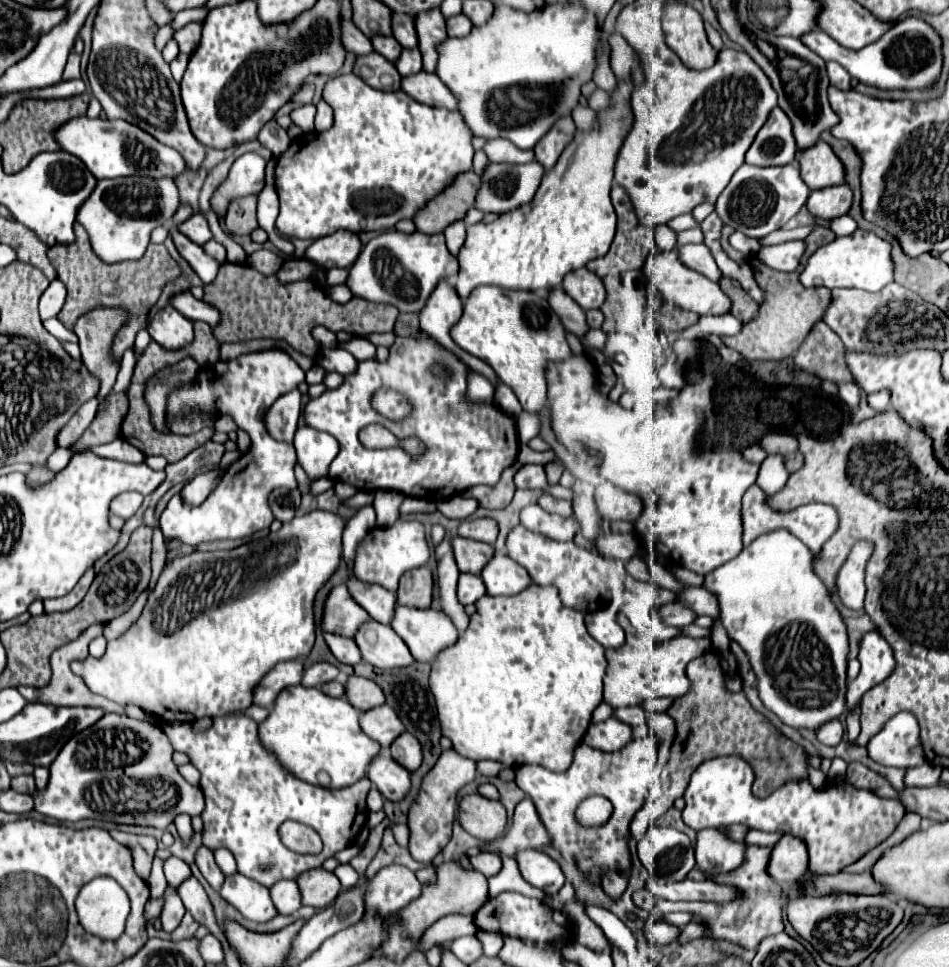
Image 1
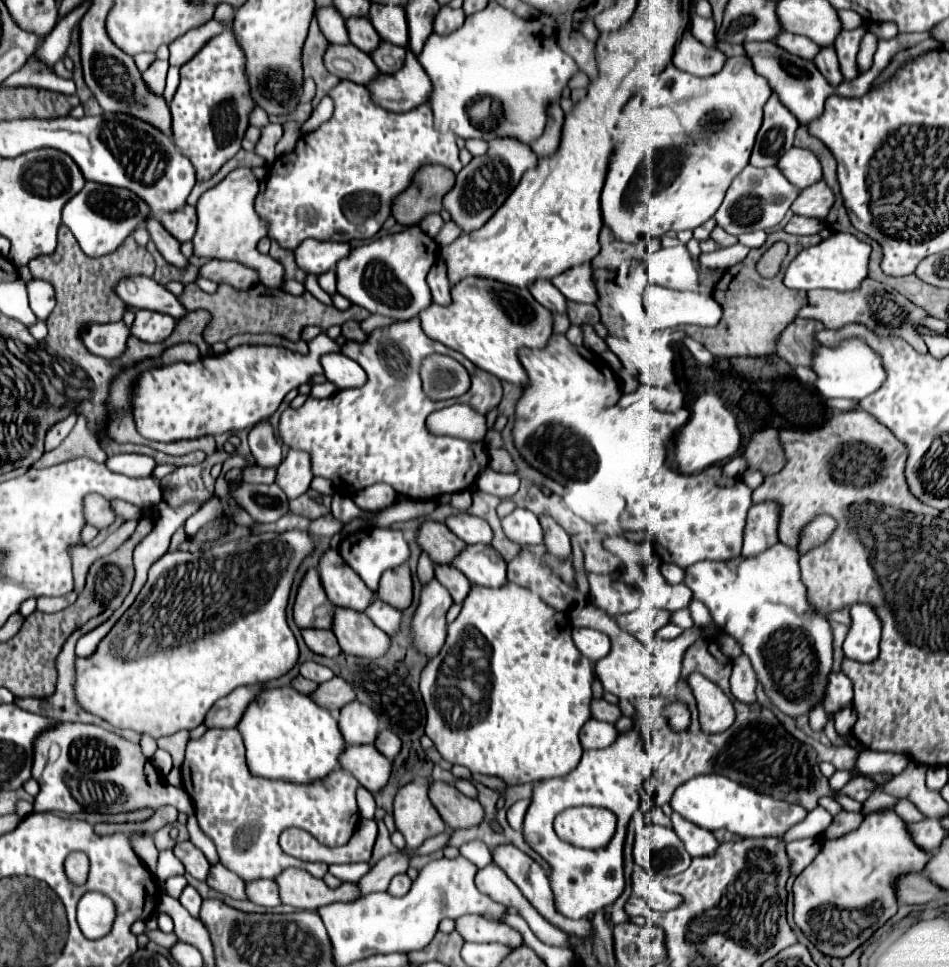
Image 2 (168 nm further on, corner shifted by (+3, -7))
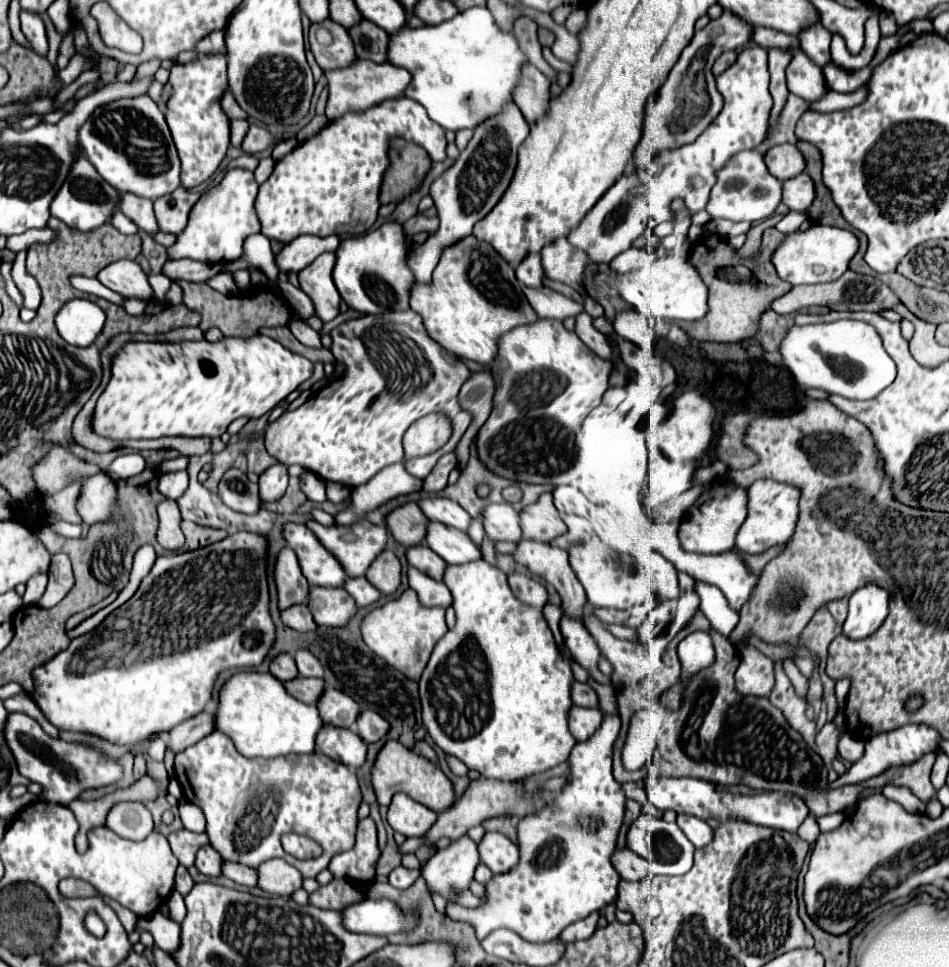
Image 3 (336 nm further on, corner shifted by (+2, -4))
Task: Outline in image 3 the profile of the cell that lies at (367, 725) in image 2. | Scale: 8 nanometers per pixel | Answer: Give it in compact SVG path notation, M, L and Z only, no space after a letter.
M326 687L326 695L322 695L322 701L318 701L318 709L326 725L344 729L356 729L356 721L362 713L358 703L350 699L350 695L332 687Z

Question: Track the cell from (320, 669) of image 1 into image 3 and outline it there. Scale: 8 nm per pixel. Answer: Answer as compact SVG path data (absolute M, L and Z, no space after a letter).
M302 649L302 651L296 653L294 659L296 659L298 673L300 673L302 677L324 677L324 667L322 667L322 663L320 663L310 651Z

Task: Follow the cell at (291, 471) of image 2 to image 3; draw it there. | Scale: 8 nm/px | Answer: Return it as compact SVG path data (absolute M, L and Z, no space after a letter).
M276 463L268 467L260 475L260 491L262 491L262 501L278 501L286 489L288 489L288 467L284 463Z

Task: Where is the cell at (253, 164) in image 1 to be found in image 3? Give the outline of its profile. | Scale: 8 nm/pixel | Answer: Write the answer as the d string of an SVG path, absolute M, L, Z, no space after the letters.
M230 169L220 185L216 185L198 199L194 211L190 211L190 223L186 225L186 231L182 231L176 245L168 249L170 259L188 257L206 263L232 263L240 259L244 255L246 237L260 233L260 223L254 215L256 193L258 183L252 171Z

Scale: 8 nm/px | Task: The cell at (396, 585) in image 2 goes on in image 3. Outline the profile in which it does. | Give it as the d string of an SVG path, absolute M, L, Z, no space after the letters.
M386 549L378 559L370 565L370 571L366 573L366 579L384 595L396 593L400 587L400 575L402 575L402 565L398 557Z

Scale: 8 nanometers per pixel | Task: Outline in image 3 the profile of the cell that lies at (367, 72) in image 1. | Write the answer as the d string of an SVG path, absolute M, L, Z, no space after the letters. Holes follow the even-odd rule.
M326 19L326 23L314 23L310 27L310 49L318 61L318 65L324 71L332 71L332 69L344 69L350 67L358 57L354 51L354 43L352 37L348 35L346 29L342 29L338 23L334 23L332 19ZM318 27L326 27L332 33L332 43L330 45L320 45L316 41L316 29Z

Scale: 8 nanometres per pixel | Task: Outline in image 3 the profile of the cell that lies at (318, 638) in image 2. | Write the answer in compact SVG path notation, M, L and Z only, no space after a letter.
M304 603L300 607L290 607L290 609L282 611L282 621L288 627L296 629L298 633L310 633L310 631L316 631L318 629L316 621L310 615L310 609Z

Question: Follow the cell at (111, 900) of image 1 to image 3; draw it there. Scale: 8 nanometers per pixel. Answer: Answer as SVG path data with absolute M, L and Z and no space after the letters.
M90 909L90 911L86 913L86 929L88 929L94 937L104 937L104 933L106 933L106 925L104 925L104 921L100 919L100 915L98 915L94 909Z

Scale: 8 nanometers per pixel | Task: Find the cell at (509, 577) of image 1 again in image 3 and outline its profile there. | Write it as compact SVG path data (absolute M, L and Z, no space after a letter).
M432 521L426 535L426 545L432 547L448 565L464 565L482 559L482 549L470 539L468 533Z

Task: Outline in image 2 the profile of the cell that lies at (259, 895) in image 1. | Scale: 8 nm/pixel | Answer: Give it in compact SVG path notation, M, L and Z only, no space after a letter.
M217 862L217 864L213 864L209 868L209 878L205 882L213 890L223 892L223 894L227 894L231 898L241 898L241 900L247 898L247 894L245 894L245 882L235 872L227 870L221 862Z

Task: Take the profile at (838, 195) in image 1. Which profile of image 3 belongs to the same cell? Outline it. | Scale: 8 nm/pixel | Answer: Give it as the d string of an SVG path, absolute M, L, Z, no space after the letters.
M804 171L802 175L784 181L784 195L782 195L782 203L788 205L792 211L808 211L810 203L814 201L816 189L814 189L814 181L812 177Z

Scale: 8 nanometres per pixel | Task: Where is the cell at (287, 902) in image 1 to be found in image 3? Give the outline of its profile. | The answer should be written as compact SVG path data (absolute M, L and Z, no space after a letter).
M224 863L222 867L226 867L226 877L236 881L238 885L244 885L244 887L258 887L258 873L256 869L250 869L250 867L244 867L240 863Z

